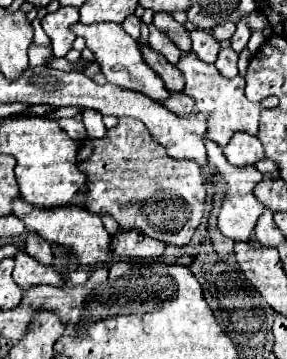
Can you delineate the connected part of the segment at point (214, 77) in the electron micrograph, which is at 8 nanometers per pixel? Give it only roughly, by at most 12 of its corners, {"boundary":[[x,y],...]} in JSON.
{"boundary":[[195,52],[177,68],[207,138],[257,134],[263,108],[243,94],[243,76],[225,78]]}

